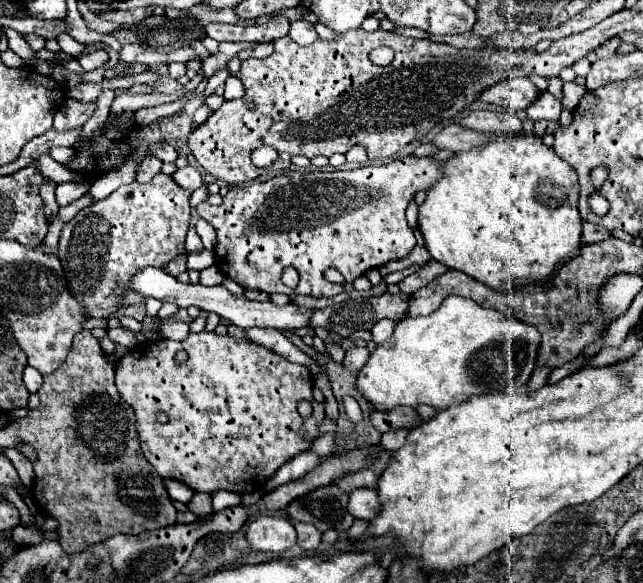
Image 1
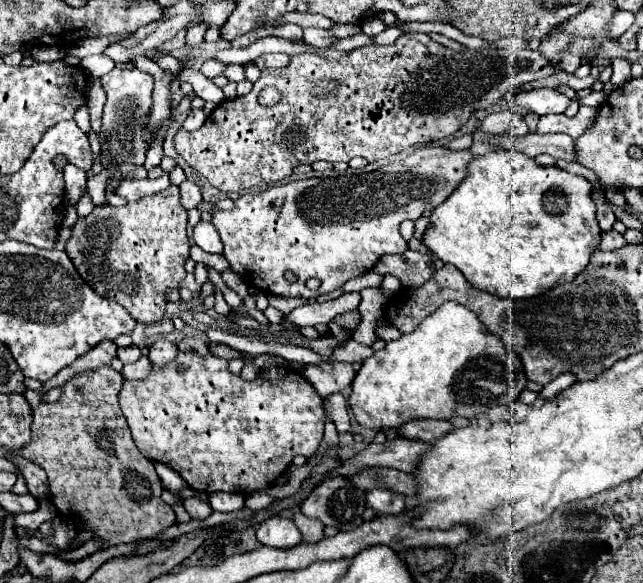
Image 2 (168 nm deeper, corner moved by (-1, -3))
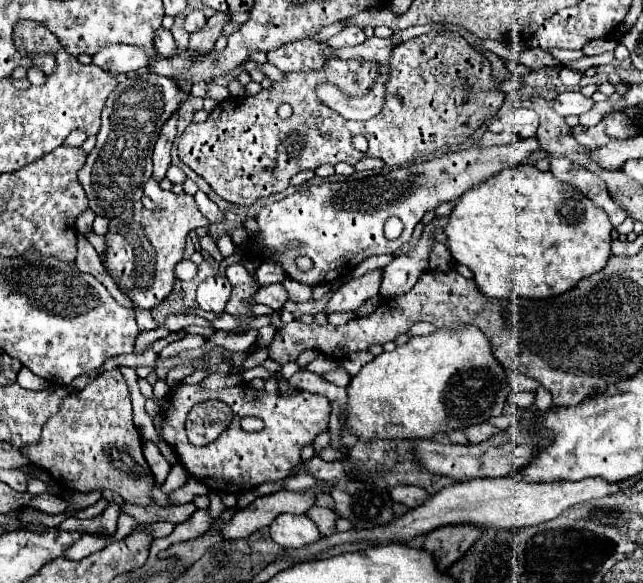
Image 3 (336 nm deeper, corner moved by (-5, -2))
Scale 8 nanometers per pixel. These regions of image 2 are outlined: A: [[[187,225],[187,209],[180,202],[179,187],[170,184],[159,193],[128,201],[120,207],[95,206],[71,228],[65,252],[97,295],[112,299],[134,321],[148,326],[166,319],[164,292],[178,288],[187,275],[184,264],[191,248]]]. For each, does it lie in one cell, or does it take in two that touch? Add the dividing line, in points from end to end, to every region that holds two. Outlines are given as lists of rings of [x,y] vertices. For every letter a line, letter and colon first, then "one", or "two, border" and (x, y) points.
A: one

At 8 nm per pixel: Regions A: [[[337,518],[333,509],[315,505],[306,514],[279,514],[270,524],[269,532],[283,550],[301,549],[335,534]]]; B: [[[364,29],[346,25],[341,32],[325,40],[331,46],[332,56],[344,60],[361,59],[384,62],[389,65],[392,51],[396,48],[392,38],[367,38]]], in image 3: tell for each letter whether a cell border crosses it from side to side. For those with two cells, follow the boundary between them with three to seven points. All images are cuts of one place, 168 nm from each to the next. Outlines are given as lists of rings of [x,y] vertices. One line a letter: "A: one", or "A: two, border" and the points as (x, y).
A: two, border (306, 513), (315, 525), (323, 536)
B: two, border (367, 39), (353, 46), (333, 48), (331, 50)

